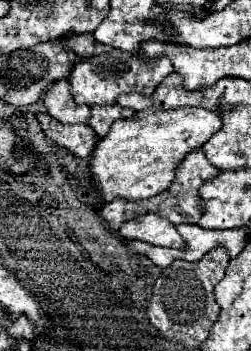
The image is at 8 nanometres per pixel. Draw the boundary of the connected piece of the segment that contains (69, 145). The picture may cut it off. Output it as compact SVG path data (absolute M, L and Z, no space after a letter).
M48 113L36 115L46 137L58 143L60 147L66 147L76 157L88 159L88 153L92 153L92 145L96 145L96 133L90 125L64 125L56 119L52 119Z

